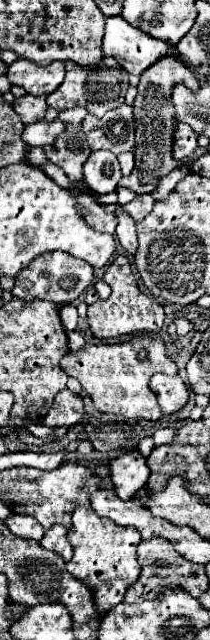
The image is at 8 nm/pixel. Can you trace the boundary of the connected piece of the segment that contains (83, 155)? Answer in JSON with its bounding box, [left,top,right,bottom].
[43,107,91,181]

